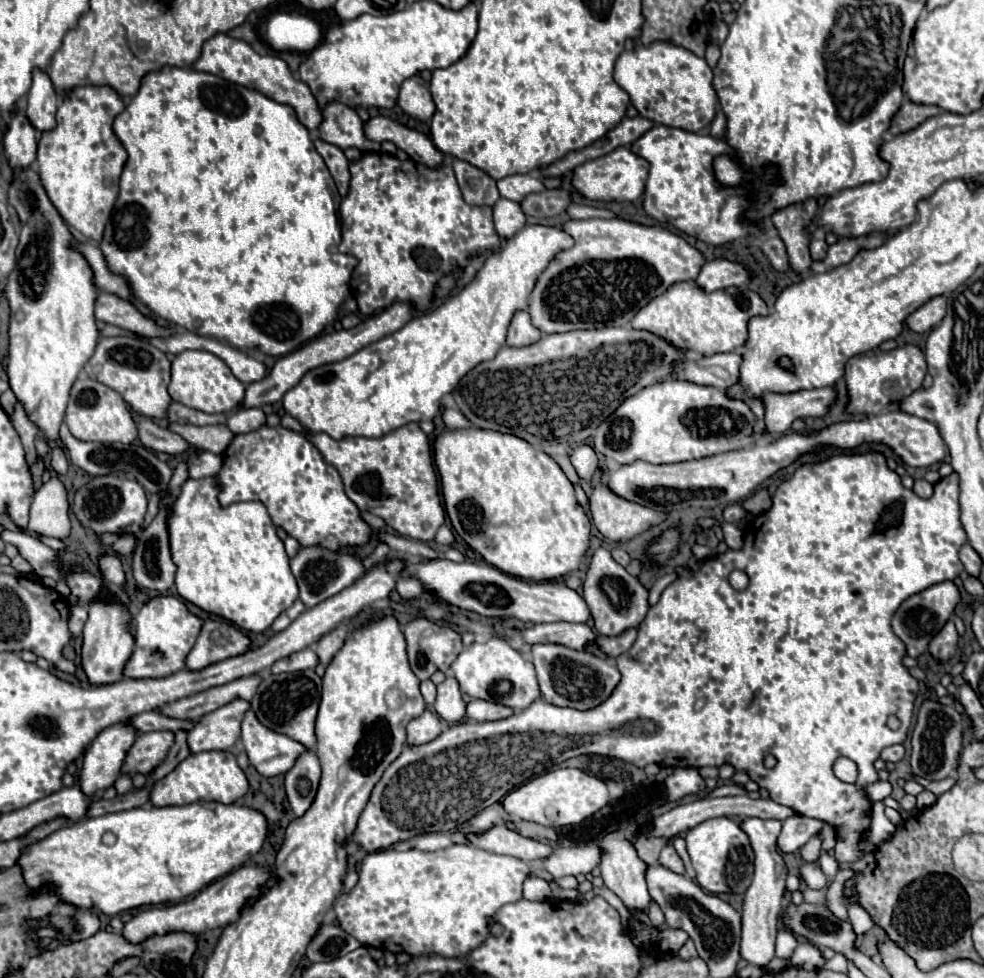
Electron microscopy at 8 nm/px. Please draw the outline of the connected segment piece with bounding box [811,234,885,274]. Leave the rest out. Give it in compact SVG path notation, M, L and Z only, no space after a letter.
M885 234L839 240L837 244L829 246L827 256L823 260L813 260L811 262L811 272L813 274L821 274L821 272L833 270L833 268L837 268L841 264L847 264L861 248L877 248L877 244L883 244L883 240L885 240Z

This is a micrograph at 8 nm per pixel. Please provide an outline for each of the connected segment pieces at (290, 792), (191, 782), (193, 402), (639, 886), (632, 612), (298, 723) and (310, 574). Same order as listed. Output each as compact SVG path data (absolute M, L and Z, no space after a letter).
M315 750L305 752L305 756L299 756L297 764L285 774L287 798L297 818L301 818L311 808L317 796L319 778L321 778L321 766Z
M211 750L199 752L185 758L171 770L163 780L153 784L151 804L153 806L175 806L175 804L193 804L197 800L215 800L223 804L237 802L249 790L249 782L243 770L237 764L237 758L229 750Z
M185 350L175 356L171 364L171 384L169 396L175 402L181 402L189 408L207 412L207 414L227 414L235 410L245 398L245 386L233 376L229 366L211 352Z
M613 832L613 834L607 834L607 836L599 842L599 846L601 846L603 852L605 852L605 856L601 858L601 864L599 864L599 868L601 868L601 878L603 878L605 886L607 886L613 894L617 894L617 896L621 898L621 902L623 902L629 910L647 912L649 906L651 906L651 896L649 896L649 892L647 892L647 884L645 884L645 878L643 878L643 872L645 872L647 864L637 858L637 852L635 852L633 844L631 844L629 840L625 840L625 838L621 838L617 832Z
M605 548L595 550L593 560L587 570L587 578L583 582L583 598L589 604L589 610L595 620L595 630L603 636L617 636L627 628L641 624L649 606L647 606L647 590L639 584L635 576L629 576L621 564L611 558L611 552Z
M315 670L291 674L267 674L251 700L251 708L255 716L261 720L261 724L265 724L267 728L281 732L311 748L315 744L315 716L319 708L319 694L321 694L321 678L315 674Z
M301 548L301 552L291 558L291 570L299 584L299 598L303 600L305 608L313 608L319 602L335 596L349 584L353 584L359 576L363 576L365 568L359 558L349 552L329 552L325 548Z

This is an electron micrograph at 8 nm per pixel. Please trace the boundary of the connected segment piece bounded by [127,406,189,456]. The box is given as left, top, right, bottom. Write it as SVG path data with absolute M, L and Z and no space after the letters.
M127 406L129 412L133 414L133 420L137 424L137 430L139 430L139 442L147 448L147 450L153 450L153 452L165 452L165 454L183 454L187 452L189 444L175 432L167 430L167 428L161 428L159 424L155 424L151 418L147 416L141 416L137 414L131 406Z

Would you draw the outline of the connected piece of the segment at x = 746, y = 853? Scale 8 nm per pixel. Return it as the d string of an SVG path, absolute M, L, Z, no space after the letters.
M723 816L705 820L687 832L685 842L697 872L697 884L703 890L711 894L743 894L747 890L753 876L753 850L737 822Z

